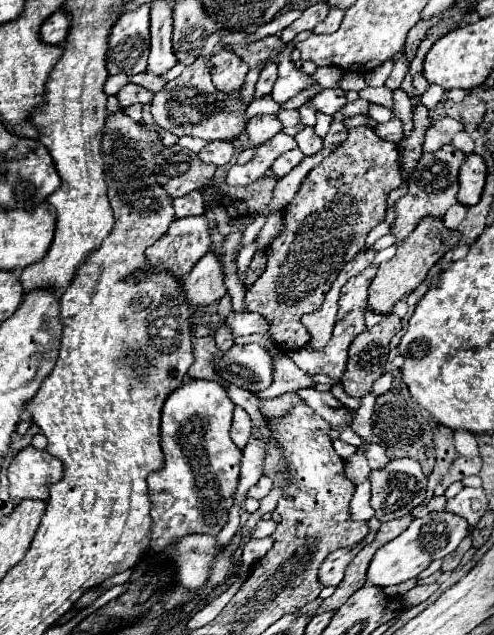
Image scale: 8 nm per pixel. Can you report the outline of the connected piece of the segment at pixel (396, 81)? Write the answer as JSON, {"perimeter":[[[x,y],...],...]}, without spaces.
{"perimeter":[[[401,57],[397,63],[399,63],[399,67],[393,67],[393,71],[391,71],[389,79],[385,81],[385,87],[387,87],[387,89],[391,89],[391,91],[401,89],[403,77],[405,77],[405,73],[407,73],[407,57]]]}

